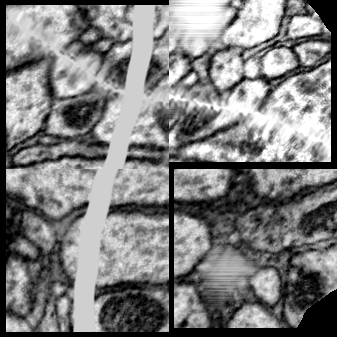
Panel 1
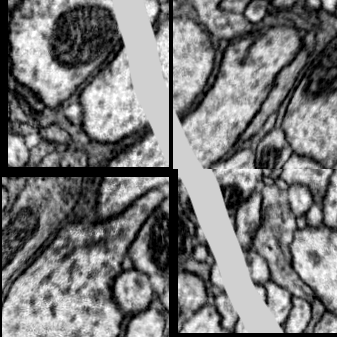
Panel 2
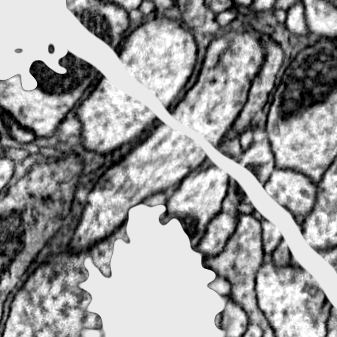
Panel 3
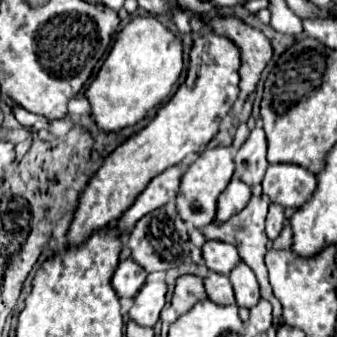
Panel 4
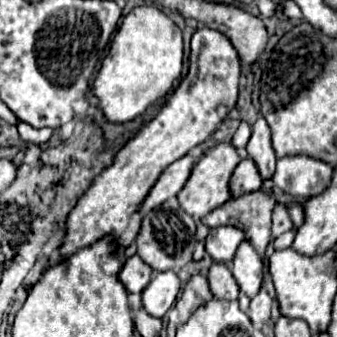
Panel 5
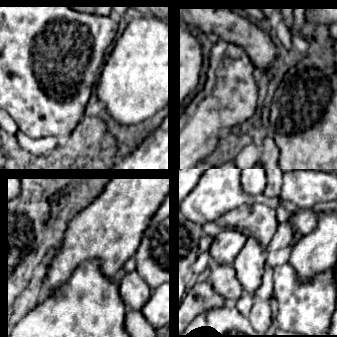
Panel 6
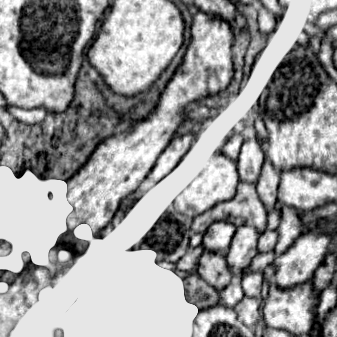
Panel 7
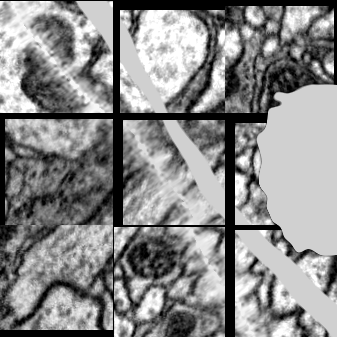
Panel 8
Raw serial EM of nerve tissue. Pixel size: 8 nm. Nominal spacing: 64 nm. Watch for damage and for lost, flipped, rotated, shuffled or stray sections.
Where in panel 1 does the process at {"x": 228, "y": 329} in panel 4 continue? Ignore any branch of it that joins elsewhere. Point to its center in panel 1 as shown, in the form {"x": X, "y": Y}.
{"x": 258, "y": 19}

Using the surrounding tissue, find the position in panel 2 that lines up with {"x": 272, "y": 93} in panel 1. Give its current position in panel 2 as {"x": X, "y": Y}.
{"x": 119, "y": 307}

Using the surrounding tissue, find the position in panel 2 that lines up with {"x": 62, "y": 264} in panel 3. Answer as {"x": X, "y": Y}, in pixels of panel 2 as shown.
{"x": 70, "y": 250}

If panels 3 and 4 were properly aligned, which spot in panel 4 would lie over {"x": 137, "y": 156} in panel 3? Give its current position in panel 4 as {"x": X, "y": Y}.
{"x": 137, "y": 141}

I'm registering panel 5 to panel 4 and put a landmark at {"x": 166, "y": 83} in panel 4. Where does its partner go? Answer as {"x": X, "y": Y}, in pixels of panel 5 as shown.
{"x": 165, "y": 76}

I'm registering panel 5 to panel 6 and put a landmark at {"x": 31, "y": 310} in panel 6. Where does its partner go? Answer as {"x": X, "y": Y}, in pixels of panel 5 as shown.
{"x": 31, "y": 295}

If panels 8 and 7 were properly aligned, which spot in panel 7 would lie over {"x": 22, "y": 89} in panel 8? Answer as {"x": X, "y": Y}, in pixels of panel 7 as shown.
{"x": 15, "y": 53}

